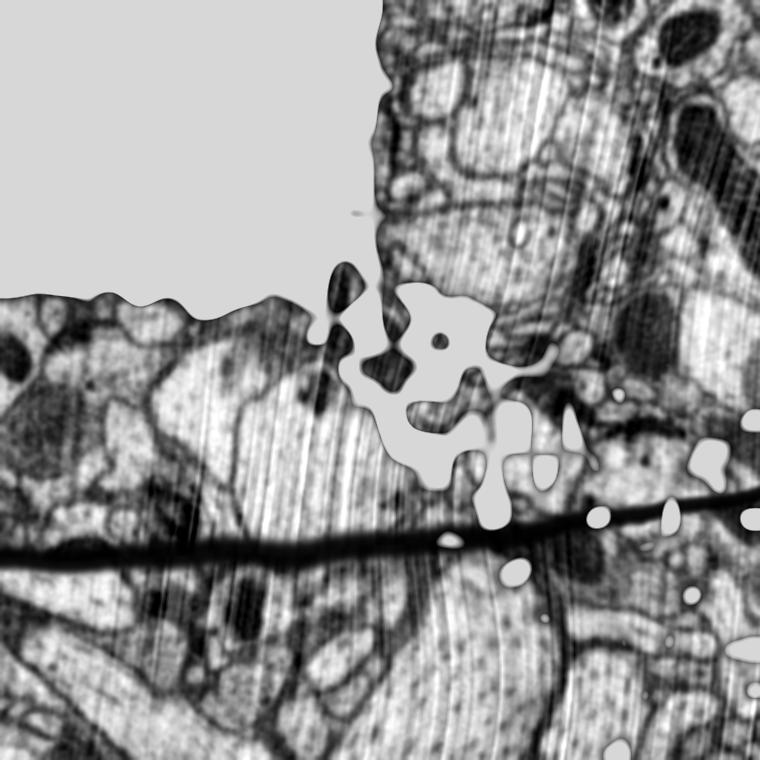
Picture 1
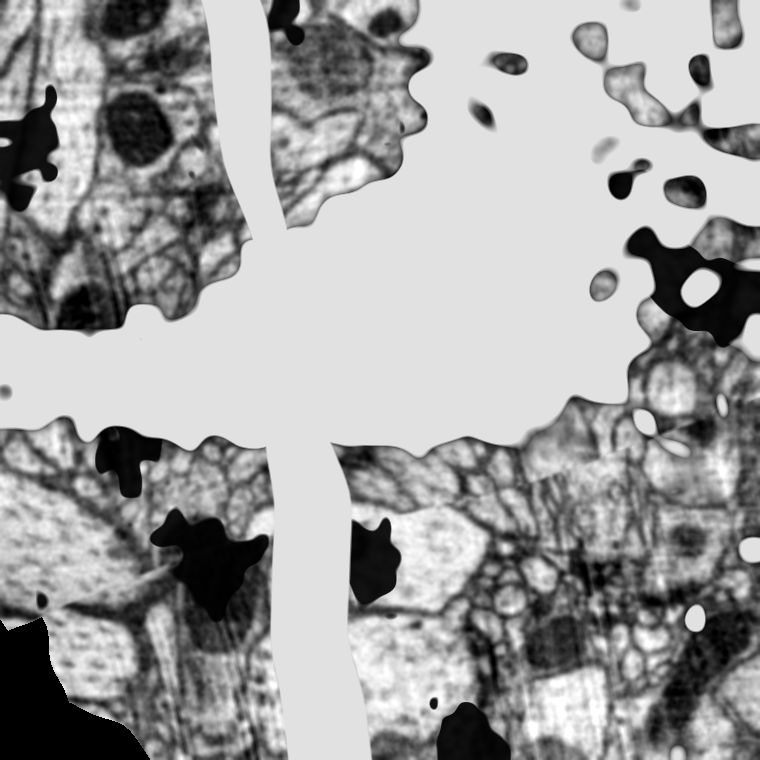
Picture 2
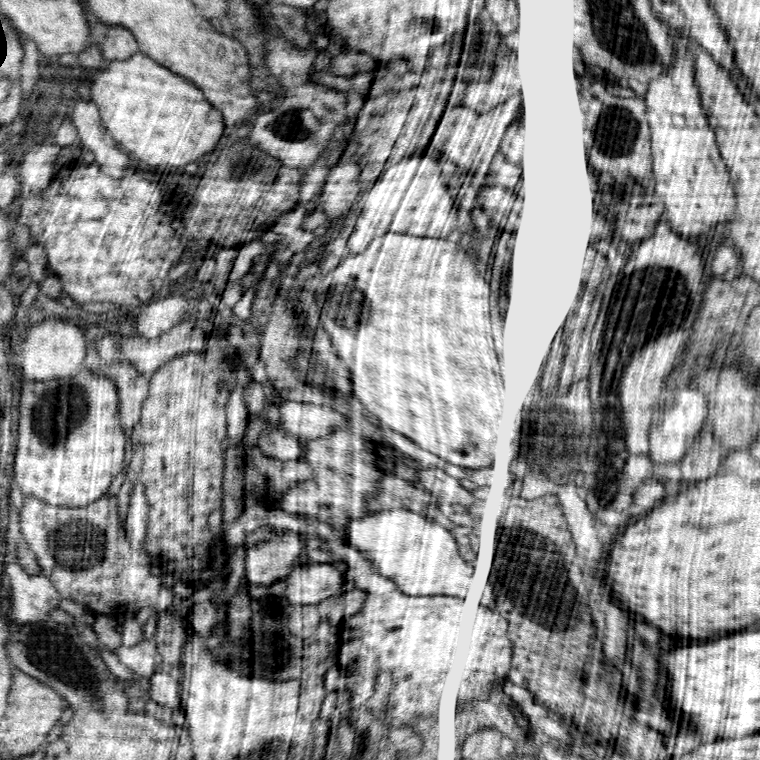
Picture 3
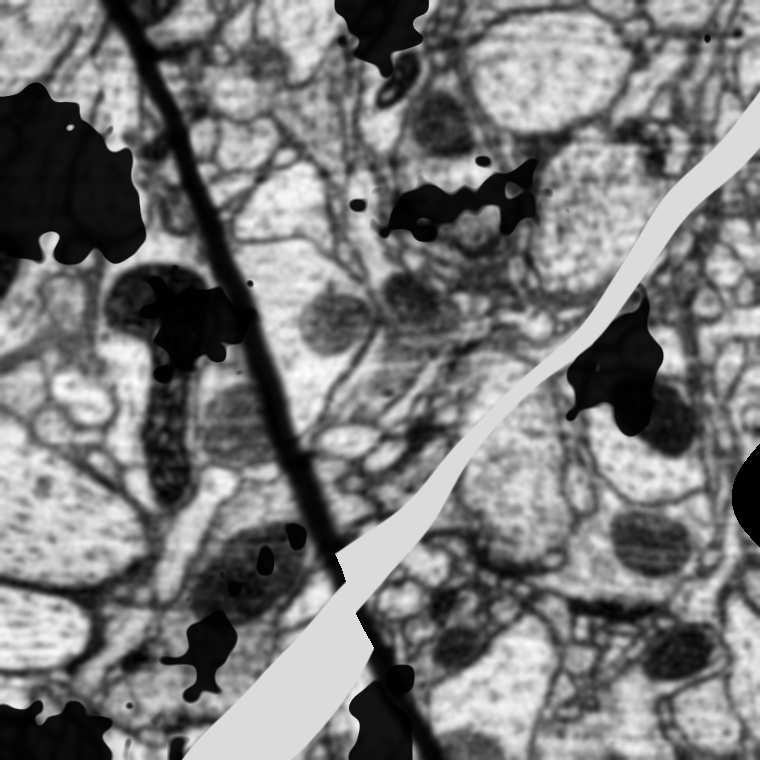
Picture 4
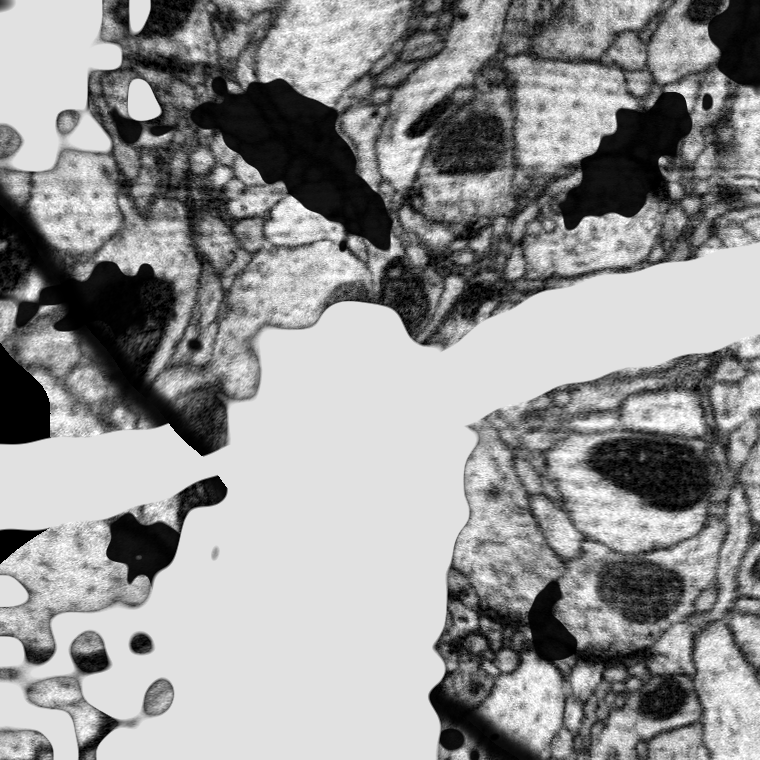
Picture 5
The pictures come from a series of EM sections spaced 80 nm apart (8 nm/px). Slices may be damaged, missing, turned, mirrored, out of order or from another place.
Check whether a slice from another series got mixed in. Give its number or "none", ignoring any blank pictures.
none

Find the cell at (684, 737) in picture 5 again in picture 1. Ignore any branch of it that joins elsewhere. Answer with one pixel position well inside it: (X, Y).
(759, 106)

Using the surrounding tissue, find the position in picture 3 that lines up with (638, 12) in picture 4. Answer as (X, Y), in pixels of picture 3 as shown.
(102, 50)

